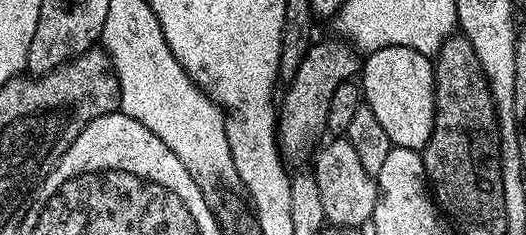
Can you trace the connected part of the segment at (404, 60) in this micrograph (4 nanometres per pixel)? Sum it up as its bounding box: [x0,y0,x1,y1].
[362,47,436,150]

